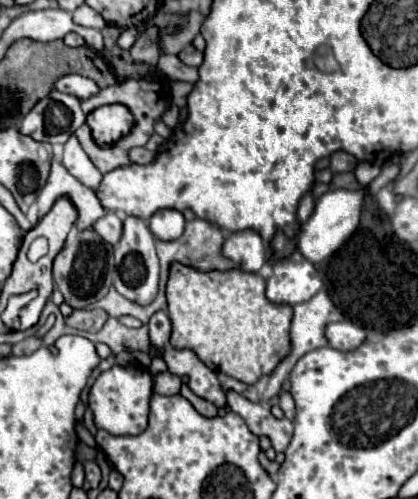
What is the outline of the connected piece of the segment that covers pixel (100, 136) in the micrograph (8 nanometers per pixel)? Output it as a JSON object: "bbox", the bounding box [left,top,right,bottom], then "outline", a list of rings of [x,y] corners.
{"bbox":[88,103,134,147],"outline":[[[112,103],[94,109],[88,115],[88,127],[92,129],[92,139],[100,147],[112,147],[122,137],[126,137],[134,129],[134,115],[126,105]]]}

